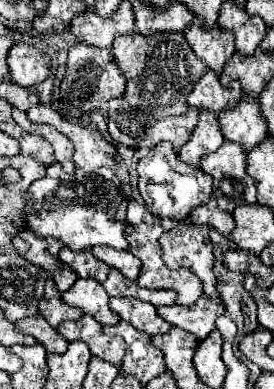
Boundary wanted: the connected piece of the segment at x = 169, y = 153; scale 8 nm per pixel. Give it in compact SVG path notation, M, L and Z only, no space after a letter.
M166 141L156 145L144 159L140 159L138 165L138 191L142 197L152 199L152 211L160 217L168 219L182 219L188 217L190 211L198 205L204 205L210 201L212 193L212 181L208 173L202 173L202 169L184 163L174 147Z

